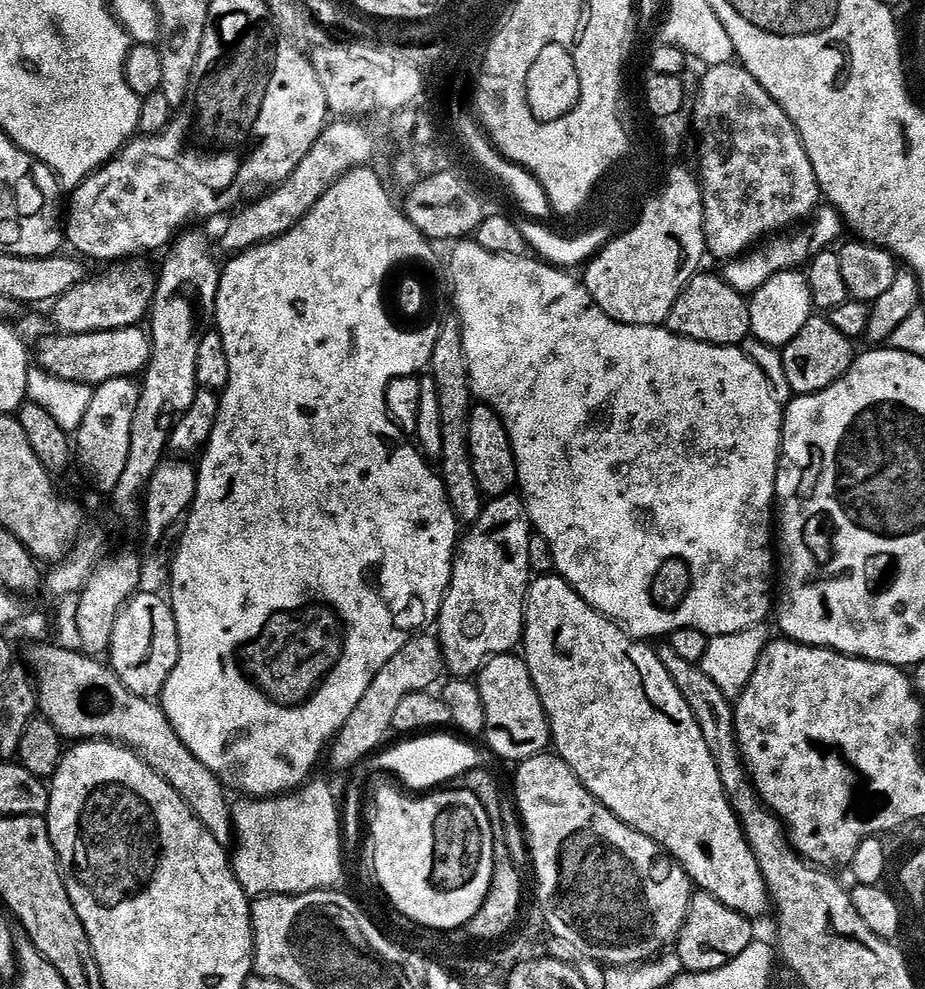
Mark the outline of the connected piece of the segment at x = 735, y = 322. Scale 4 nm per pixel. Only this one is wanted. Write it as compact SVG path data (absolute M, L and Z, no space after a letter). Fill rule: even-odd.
M701 270L693 276L682 294L678 294L678 302L670 310L666 327L669 332L682 338L690 338L694 342L716 344L720 348L734 348L743 345L744 339L752 336L749 301L745 293L734 290L724 281L723 275Z

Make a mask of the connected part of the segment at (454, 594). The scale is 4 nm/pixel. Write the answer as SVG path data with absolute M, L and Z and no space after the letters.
M509 494L506 496L497 496L489 499L485 503L484 508L480 511L480 517L476 523L471 525L468 537L461 539L458 544L458 551L452 561L452 577L448 583L448 589L444 595L444 601L440 607L438 617L438 639L440 641L440 649L444 651L444 667L453 677L456 678L472 678L479 673L480 669L492 659L493 656L503 656L511 653L512 648L521 643L524 639L524 608L528 604L528 590L534 579L534 571L532 572L532 536L534 540L534 529L532 521L528 519L528 508L524 504L523 499L519 495Z

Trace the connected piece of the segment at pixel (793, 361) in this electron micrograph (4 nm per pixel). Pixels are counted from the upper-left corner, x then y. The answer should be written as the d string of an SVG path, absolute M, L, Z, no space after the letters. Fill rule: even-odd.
M814 314L806 322L806 326L802 326L802 330L798 330L798 334L782 349L784 380L793 388L796 396L825 392L852 366L854 359L852 348L854 348L853 341L845 338L842 330L834 330L831 319Z

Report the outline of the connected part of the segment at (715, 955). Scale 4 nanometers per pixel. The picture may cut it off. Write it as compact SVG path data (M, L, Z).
M697 891L686 905L686 922L675 942L674 952L680 955L683 967L689 972L718 970L718 966L726 966L726 962L738 958L738 954L752 944L752 924L749 917L730 910L730 906L718 902L709 892Z

